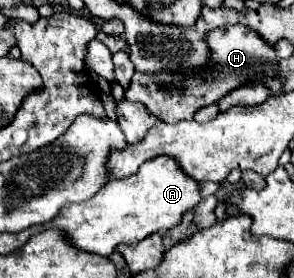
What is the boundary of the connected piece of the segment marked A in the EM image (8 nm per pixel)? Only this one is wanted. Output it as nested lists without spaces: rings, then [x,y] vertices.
[[[154,157],[132,177],[112,179],[92,199],[66,205],[54,221],[36,229],[58,227],[78,249],[108,257],[118,243],[136,243],[152,233],[162,235],[164,231],[174,229],[182,221],[182,215],[194,209],[200,201],[200,183],[182,173],[174,157]]]

